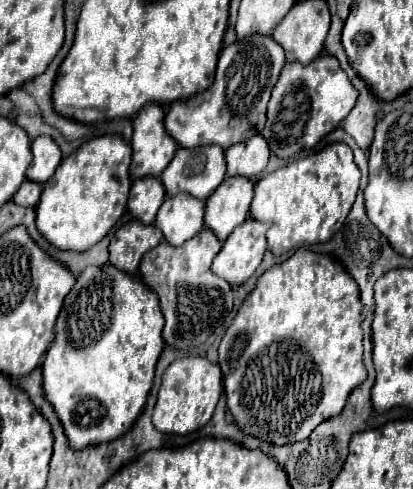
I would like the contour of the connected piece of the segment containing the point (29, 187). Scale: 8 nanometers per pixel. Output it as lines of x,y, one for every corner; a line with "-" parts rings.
24,180
22,186
18,188
18,192
14,194
12,202
18,204
18,206
36,206
38,204
38,198
42,194
42,186
38,182
32,182
32,180

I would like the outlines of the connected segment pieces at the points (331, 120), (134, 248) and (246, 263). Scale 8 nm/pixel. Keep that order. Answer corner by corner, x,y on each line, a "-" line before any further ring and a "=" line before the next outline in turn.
322,54
306,66
300,62
288,62
272,90
262,136
276,156
294,158
296,154
314,148
328,132
332,132
350,114
356,98
358,90
348,82
348,76
336,58
=
132,220
116,230
108,246
110,264
128,274
138,272
142,256
162,242
162,234
156,226
146,226
138,220
=
248,218
240,224
212,262
212,270
232,288
244,284
260,266
266,252
266,226

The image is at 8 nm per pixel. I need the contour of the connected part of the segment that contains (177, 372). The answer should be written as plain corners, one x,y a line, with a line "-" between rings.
184,356
174,360
164,376
158,392
158,402
152,414
152,424
164,434
188,434
202,428
210,418
222,394
220,366
204,356

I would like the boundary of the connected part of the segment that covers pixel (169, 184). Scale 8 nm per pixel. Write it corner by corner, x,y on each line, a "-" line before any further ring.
200,146
196,150
178,148
172,162
160,174
160,182
164,182
164,190
168,196
188,194
198,200
206,200
224,180
226,166
224,166
224,150
220,146

